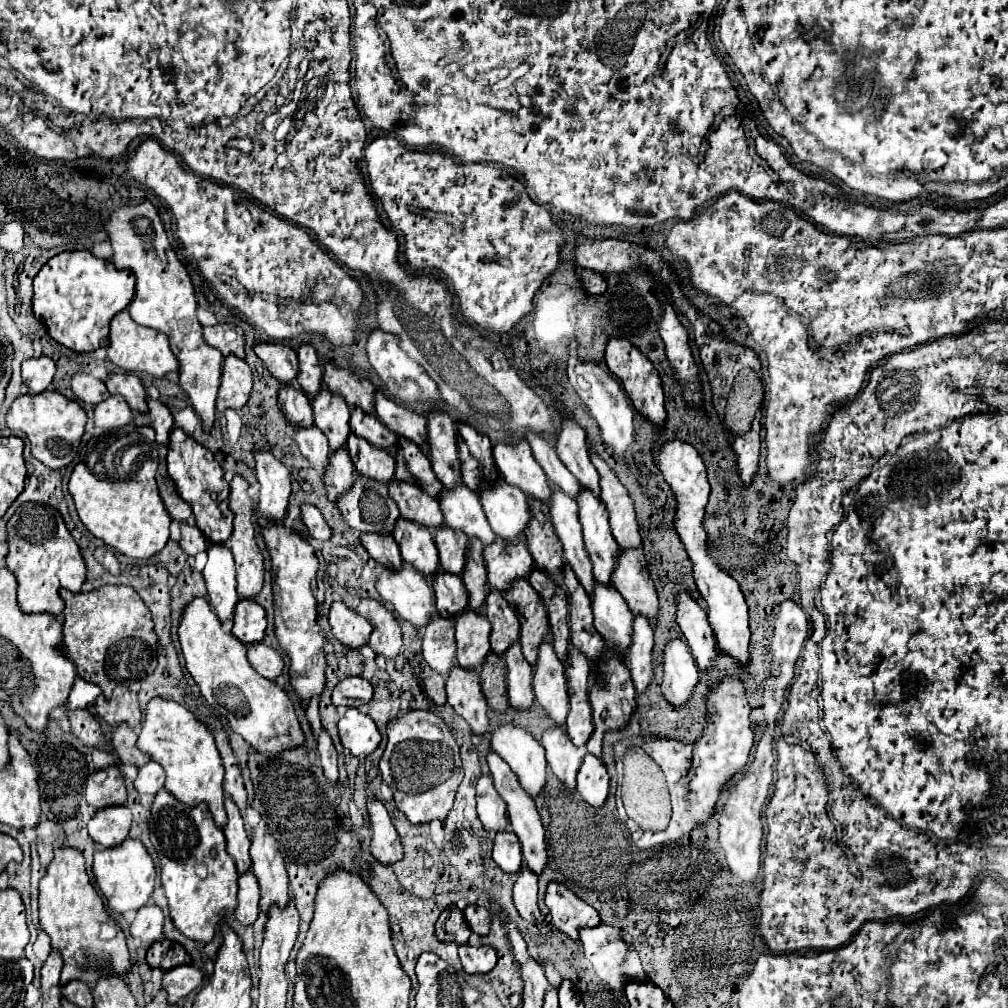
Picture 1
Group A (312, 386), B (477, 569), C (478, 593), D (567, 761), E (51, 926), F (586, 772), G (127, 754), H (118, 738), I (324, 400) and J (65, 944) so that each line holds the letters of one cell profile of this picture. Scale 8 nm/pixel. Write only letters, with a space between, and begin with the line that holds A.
A
B C
D
E J
F
G H
I

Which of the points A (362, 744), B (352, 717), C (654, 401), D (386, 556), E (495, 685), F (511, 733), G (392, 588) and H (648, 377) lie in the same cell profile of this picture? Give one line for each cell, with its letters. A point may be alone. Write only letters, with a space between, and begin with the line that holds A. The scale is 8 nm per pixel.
A B
C H
D
E
F
G

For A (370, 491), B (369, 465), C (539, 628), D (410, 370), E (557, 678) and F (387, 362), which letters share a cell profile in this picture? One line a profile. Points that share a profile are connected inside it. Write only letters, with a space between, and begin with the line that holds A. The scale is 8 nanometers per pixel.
A
B
C
D F
E

